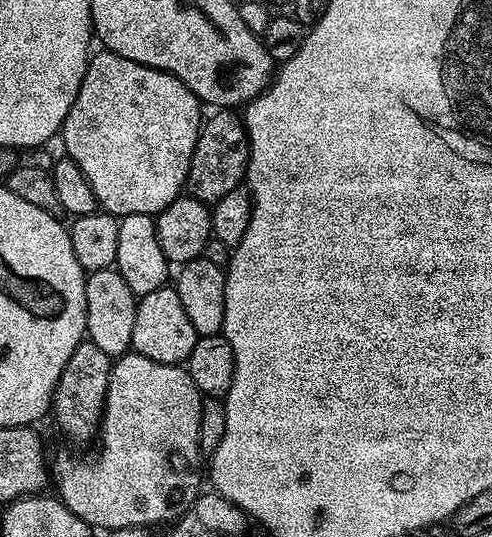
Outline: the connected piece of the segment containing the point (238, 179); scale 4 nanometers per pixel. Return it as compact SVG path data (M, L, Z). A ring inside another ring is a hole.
M222 108L205 119L202 130L196 140L196 148L192 152L192 164L188 168L188 176L184 187L185 193L201 202L213 204L219 202L228 192L243 185L246 176L246 165L250 159L250 141L246 135L246 124L238 118L233 109Z

